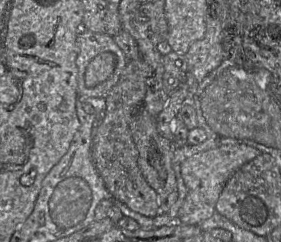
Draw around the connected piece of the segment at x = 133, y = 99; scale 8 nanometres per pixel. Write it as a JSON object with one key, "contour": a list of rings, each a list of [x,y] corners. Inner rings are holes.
{"contour":[[[141,57],[127,63],[118,83],[105,98],[106,111],[100,117],[93,137],[92,160],[113,199],[137,213],[154,218],[160,213],[159,197],[142,175],[138,165],[138,150],[130,129],[133,116],[143,107],[149,76],[150,66]]]}

